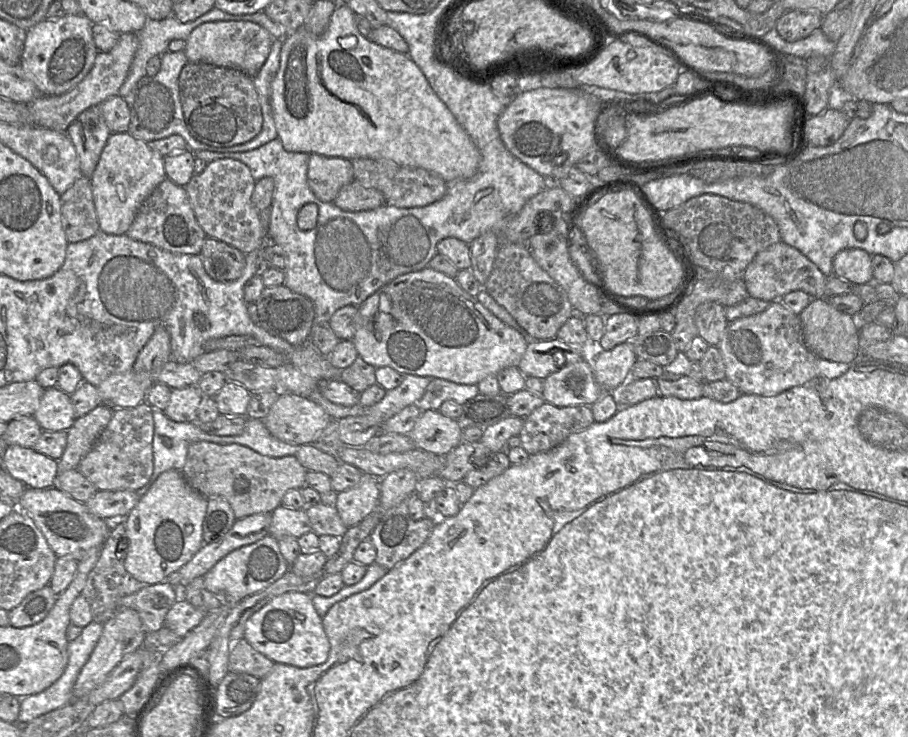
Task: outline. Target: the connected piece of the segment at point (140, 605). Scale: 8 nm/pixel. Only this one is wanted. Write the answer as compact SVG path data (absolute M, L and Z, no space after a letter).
M163 581L144 585L131 595L123 595L118 599L118 610L136 610L145 633L152 633L164 626L166 614L176 601L173 586L168 581Z

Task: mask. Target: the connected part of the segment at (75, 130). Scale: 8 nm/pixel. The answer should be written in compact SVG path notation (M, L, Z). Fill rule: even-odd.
M97 107L83 111L68 126L66 134L76 149L81 175L90 179L111 135Z

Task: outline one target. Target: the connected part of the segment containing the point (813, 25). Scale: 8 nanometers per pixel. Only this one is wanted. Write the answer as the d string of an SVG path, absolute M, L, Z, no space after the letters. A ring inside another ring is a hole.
M788 10L778 19L775 28L784 40L795 42L820 28L824 15L806 10Z

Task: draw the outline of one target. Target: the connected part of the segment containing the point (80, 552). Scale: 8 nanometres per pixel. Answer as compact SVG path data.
M57 486L26 488L17 500L17 506L31 516L57 557L72 557L79 562L92 548L102 546L110 533L107 520L91 513L86 504L75 500Z

